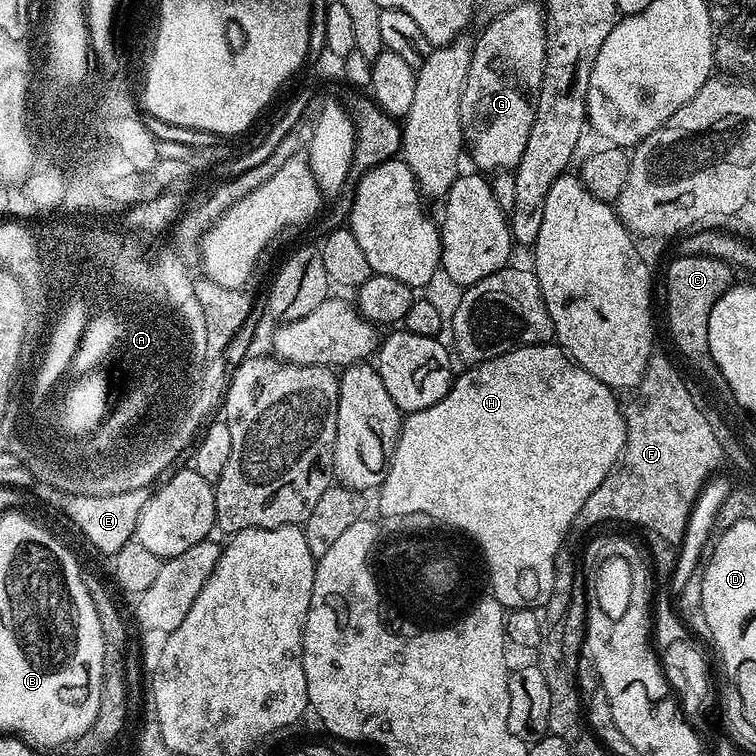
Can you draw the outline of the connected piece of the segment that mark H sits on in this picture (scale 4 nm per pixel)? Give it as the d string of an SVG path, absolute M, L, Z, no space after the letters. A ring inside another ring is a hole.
M549 342L547 344L531 344L510 350L501 356L495 356L489 360L483 360L481 364L465 367L453 379L450 390L434 406L426 410L409 412L403 417L400 425L400 437L395 442L392 450L392 458L388 461L388 471L384 474L384 480L378 489L380 495L381 517L405 516L421 512L430 518L440 520L450 525L456 531L464 533L471 538L476 547L480 549L483 563L486 565L489 581L492 585L492 593L496 601L511 610L521 606L532 606L539 602L547 601L554 586L554 566L558 550L565 547L568 531L573 531L578 510L586 503L586 498L602 486L604 479L612 473L616 467L620 455L624 452L626 442L626 426L624 425L625 413L622 404L616 401L617 393L608 388L594 374L590 374L585 368L576 363L559 344Z

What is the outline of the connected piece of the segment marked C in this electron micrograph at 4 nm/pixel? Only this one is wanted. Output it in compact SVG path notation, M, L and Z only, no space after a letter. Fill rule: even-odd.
M680 254L669 259L672 266L671 279L669 280L669 296L671 297L672 331L680 348L684 349L691 361L705 371L708 384L716 386L718 391L726 385L714 358L710 354L708 341L708 327L710 326L710 310L718 298L727 288L733 287L734 268L725 261L714 257L704 257L699 254Z

